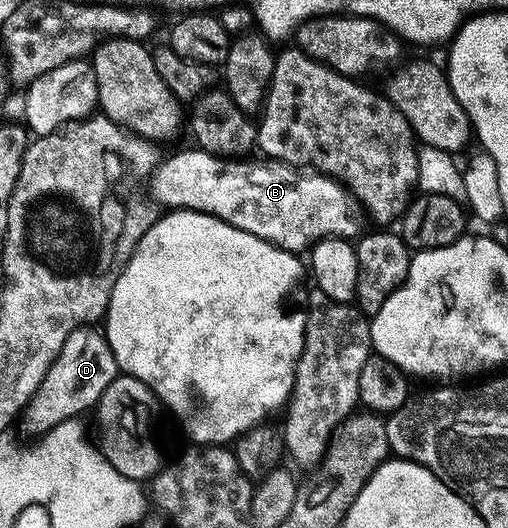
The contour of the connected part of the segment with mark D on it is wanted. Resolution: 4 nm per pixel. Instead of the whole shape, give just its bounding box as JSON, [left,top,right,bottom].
[26,325,118,433]

